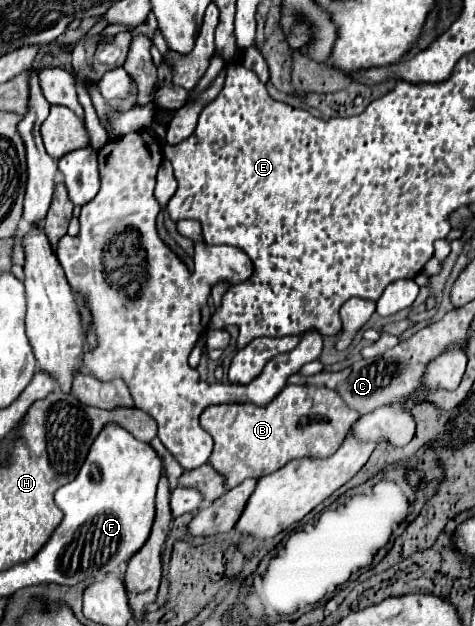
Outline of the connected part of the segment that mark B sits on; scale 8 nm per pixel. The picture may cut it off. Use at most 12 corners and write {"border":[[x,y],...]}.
{"border":[[286,385],[266,407],[210,405],[208,463],[232,489],[332,455],[360,413]]}

